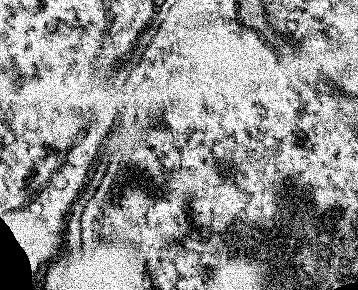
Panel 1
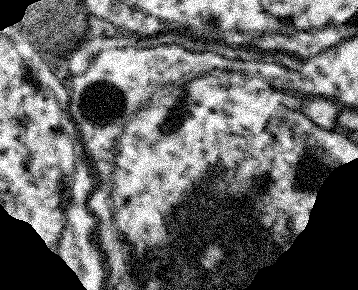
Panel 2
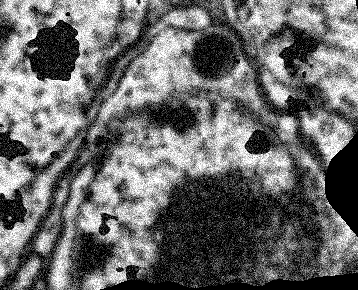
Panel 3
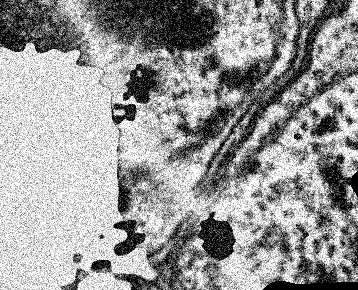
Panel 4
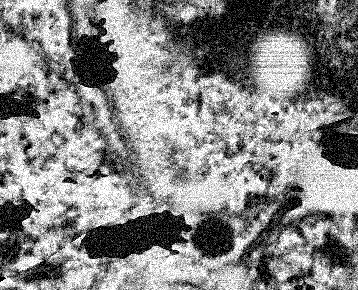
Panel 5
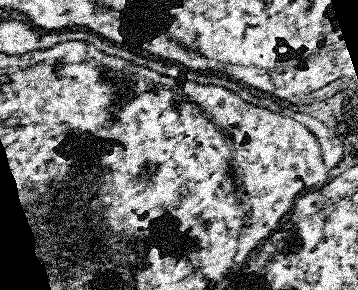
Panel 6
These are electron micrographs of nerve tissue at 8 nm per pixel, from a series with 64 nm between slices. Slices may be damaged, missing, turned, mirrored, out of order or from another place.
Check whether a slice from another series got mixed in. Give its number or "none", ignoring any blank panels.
none

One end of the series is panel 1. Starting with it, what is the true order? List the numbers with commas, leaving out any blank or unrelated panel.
1, 6, 4, 5, 2, 3

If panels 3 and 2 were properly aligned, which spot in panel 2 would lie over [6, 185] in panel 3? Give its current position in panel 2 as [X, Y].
[318, 18]

